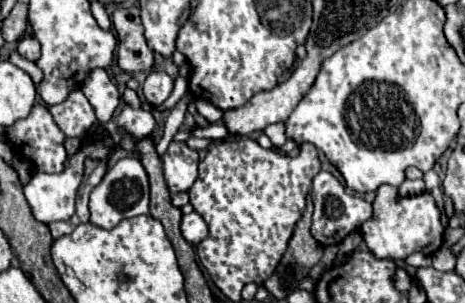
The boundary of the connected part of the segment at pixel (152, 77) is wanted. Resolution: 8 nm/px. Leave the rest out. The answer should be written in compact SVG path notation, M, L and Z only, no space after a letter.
M154 71L146 77L144 85L142 85L142 91L144 91L144 99L148 103L162 103L170 97L172 93L172 87L174 87L174 79L170 75L166 75L164 71Z

